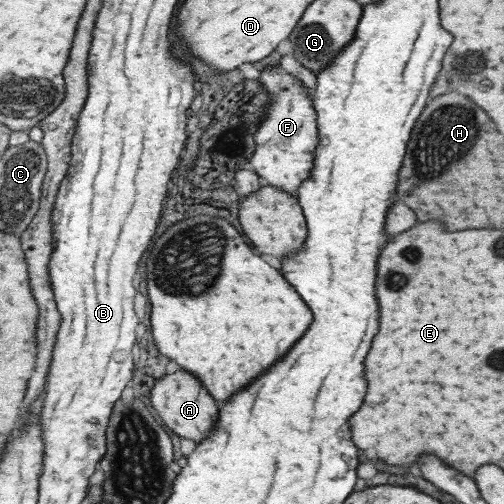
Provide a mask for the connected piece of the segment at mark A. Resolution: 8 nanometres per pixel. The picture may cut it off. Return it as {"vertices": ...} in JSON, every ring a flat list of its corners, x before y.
{"vertices":[[181,369,174,374,164,375,158,380,148,399,150,407,168,430,175,432,178,436,193,440,196,444,212,432,219,413,216,400,206,392,206,388,202,385,199,378]]}

